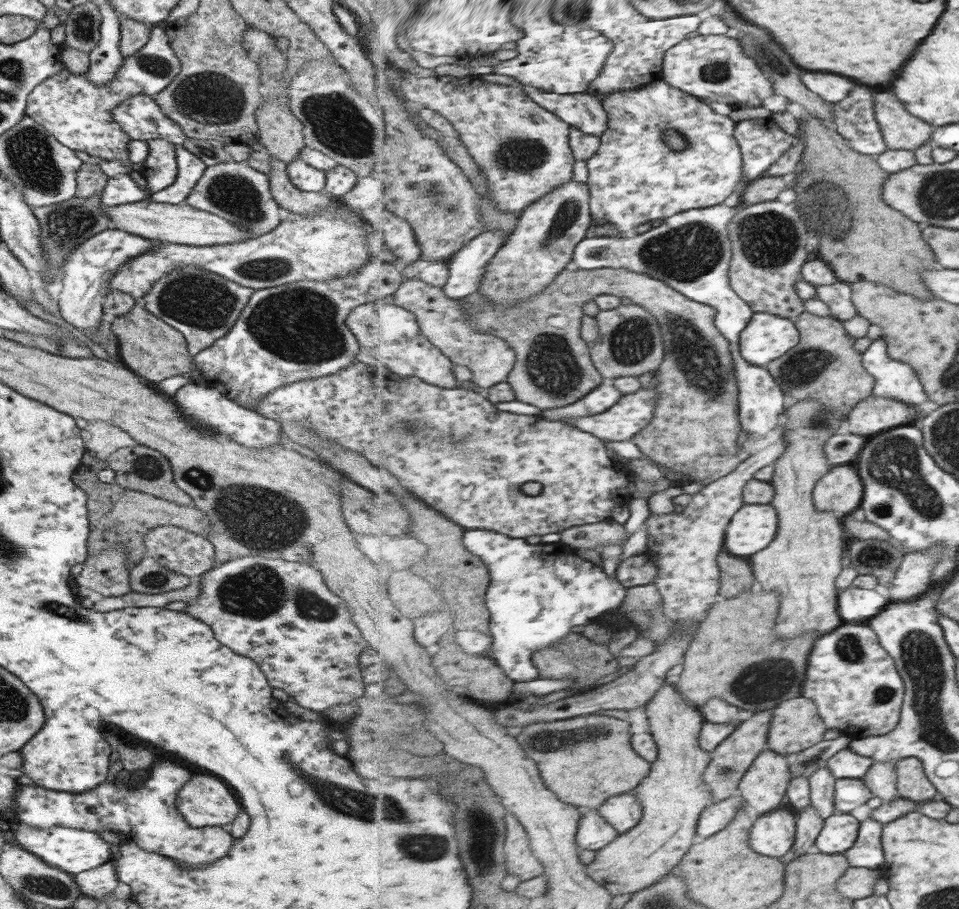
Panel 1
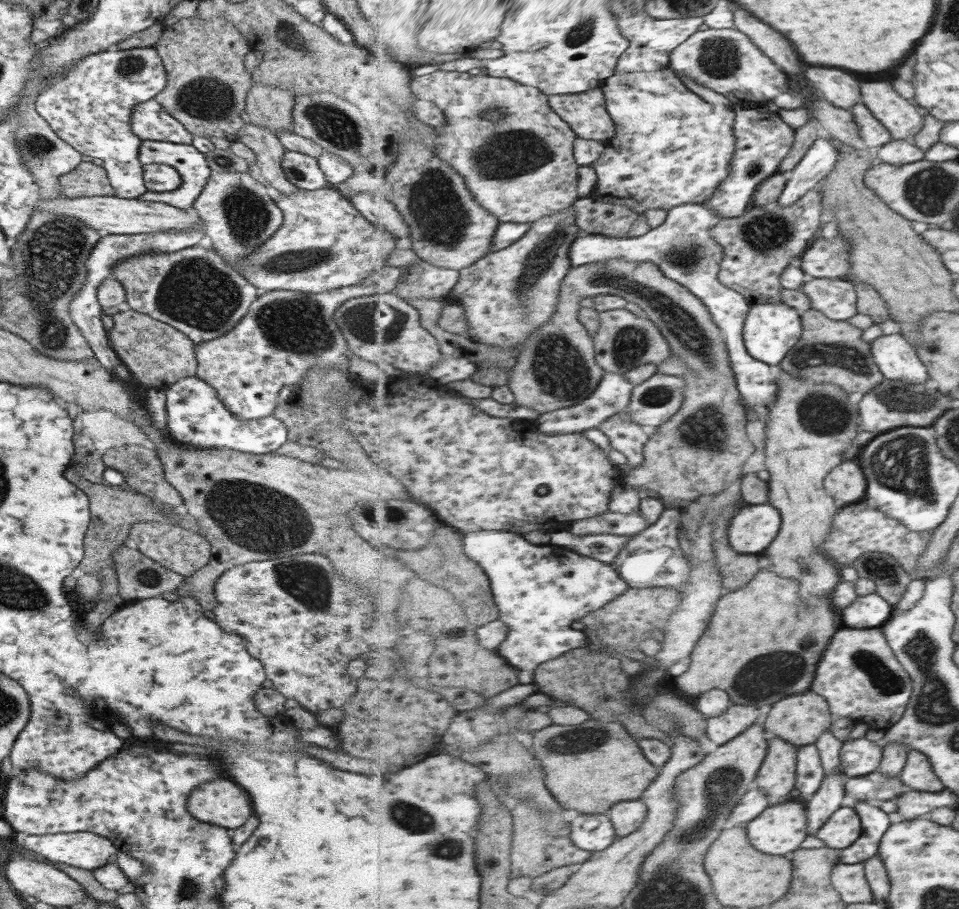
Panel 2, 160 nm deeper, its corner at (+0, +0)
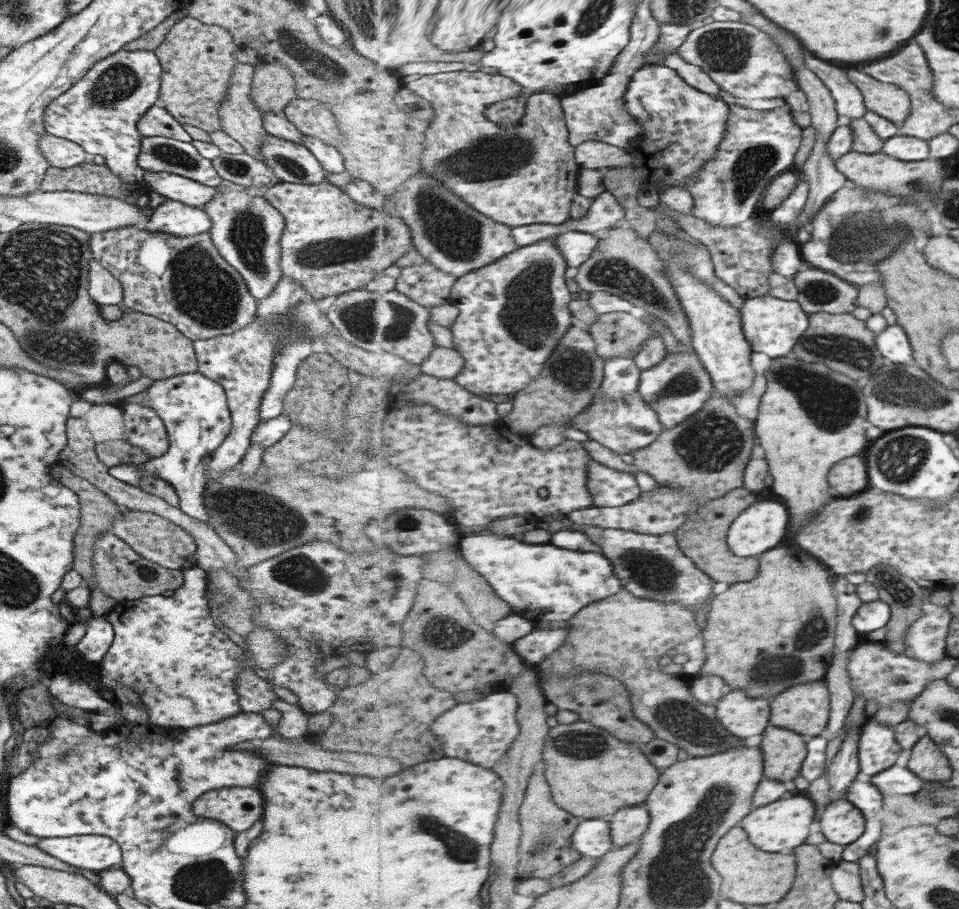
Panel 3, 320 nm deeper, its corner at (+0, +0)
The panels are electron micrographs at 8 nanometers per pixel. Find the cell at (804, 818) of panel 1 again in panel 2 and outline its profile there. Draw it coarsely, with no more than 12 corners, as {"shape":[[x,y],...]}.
{"shape":[[841,766],[805,801],[815,836],[844,806],[848,779]]}

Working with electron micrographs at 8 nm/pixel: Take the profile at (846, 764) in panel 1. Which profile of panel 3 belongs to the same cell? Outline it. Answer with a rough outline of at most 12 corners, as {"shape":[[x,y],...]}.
{"shape":[[878,718],[859,739],[862,777],[894,766],[902,752],[896,726]]}

